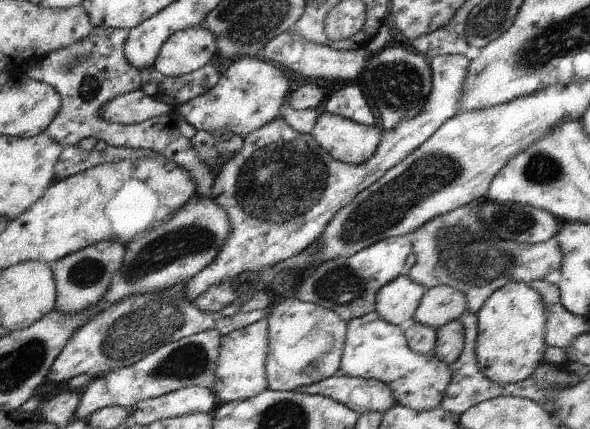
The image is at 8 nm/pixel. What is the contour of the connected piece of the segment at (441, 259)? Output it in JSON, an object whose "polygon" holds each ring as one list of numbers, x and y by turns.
{"polygon":[[473,203,469,207,460,207,427,221,425,225,418,227,411,234,412,252,416,255,416,262,410,269,407,277,415,283,419,283,425,289,433,288,439,285,447,285,461,291,467,299,466,311,471,315,477,315,485,301,493,295,497,289,507,285,509,282,525,282,541,280,547,277,552,271,557,271,560,267,567,249,559,244,559,241,553,237,543,243,521,244,519,242,496,241,494,235,481,223,479,219,480,203]]}

